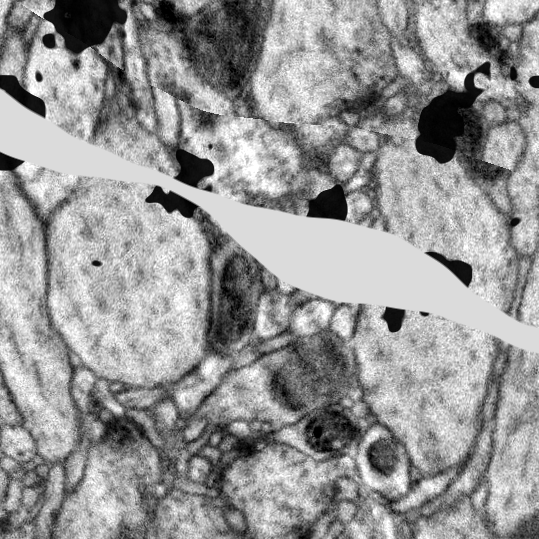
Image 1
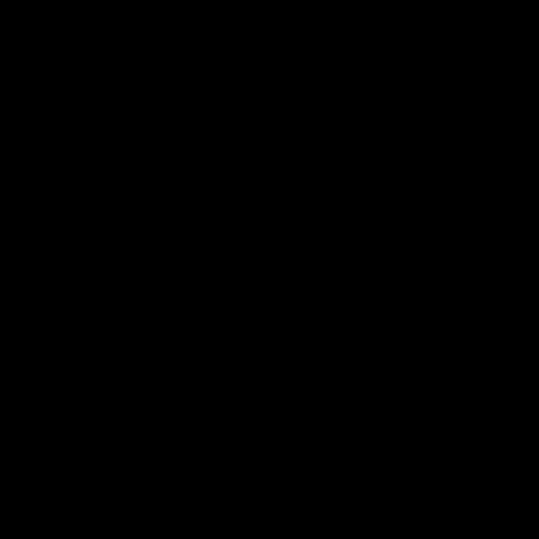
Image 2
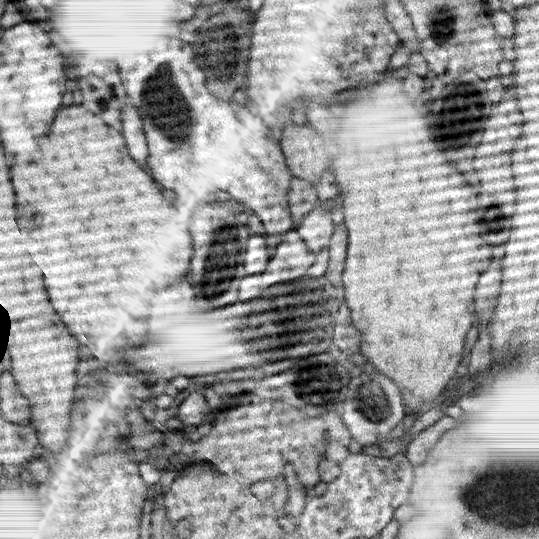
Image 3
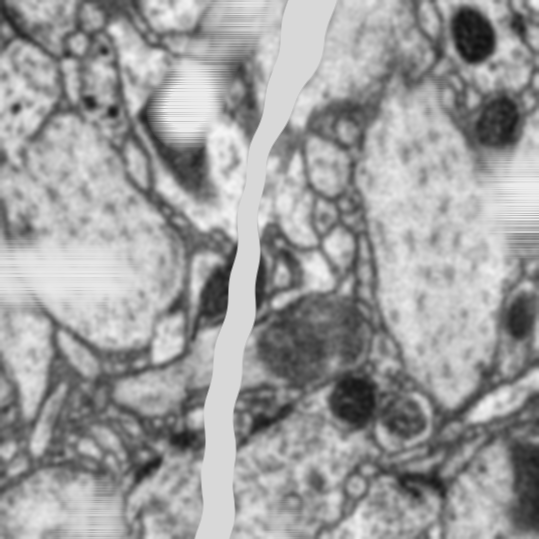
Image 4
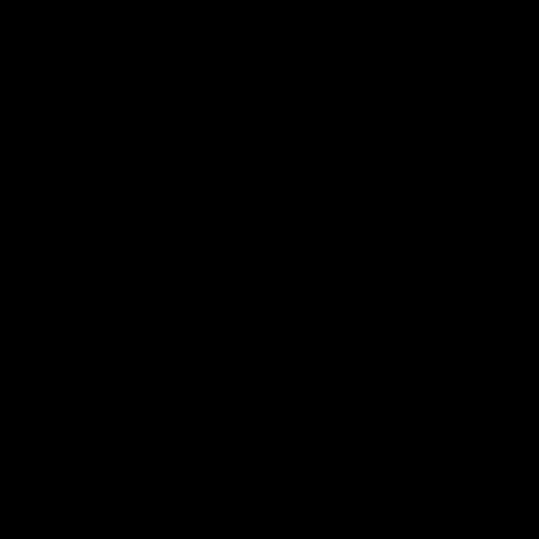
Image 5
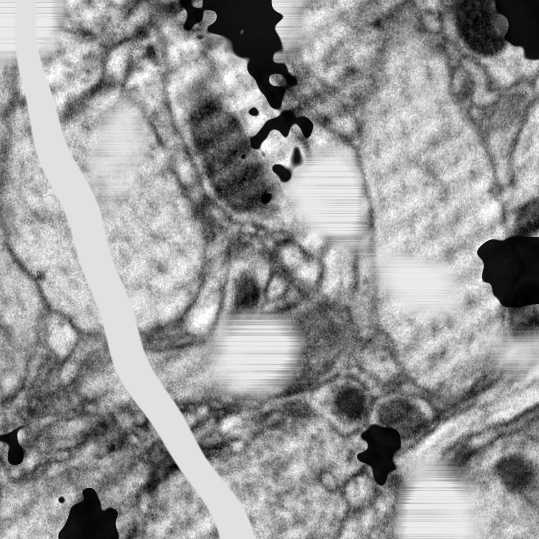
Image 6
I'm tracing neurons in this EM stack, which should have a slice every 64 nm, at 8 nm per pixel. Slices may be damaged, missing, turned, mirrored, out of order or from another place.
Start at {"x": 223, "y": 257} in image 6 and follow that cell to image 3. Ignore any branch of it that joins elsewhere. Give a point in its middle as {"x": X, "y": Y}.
{"x": 177, "y": 303}

